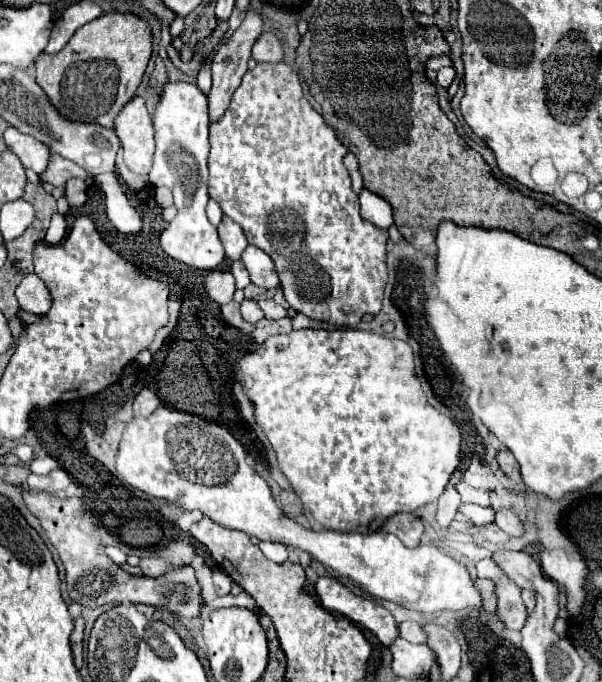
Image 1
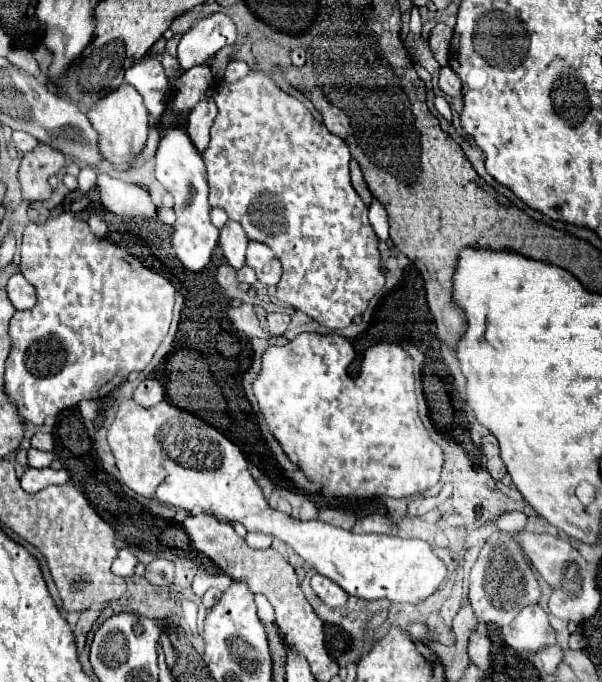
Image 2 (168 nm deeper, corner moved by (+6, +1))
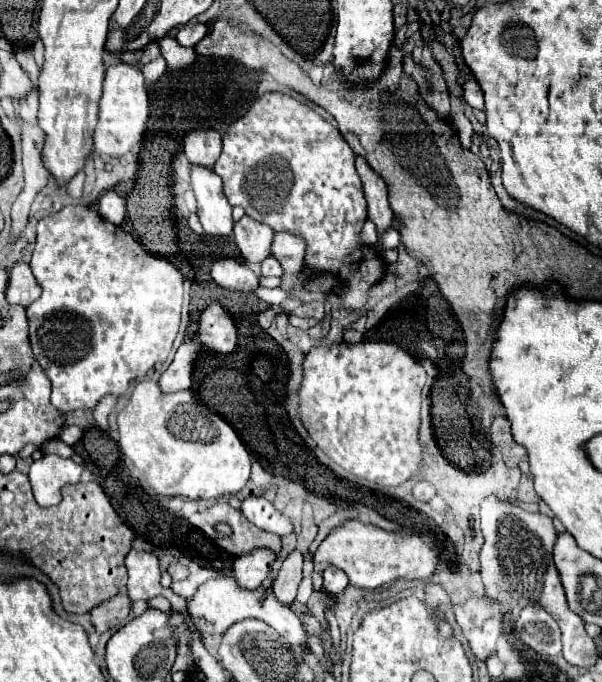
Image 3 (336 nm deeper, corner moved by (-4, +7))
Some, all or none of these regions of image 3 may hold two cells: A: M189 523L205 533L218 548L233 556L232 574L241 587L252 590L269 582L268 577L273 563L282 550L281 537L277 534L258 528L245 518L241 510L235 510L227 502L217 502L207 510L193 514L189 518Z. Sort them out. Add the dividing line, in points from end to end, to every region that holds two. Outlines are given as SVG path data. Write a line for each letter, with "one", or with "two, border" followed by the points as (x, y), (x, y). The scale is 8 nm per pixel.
A: two, border (277, 553), (268, 546), (259, 546), (233, 557)

